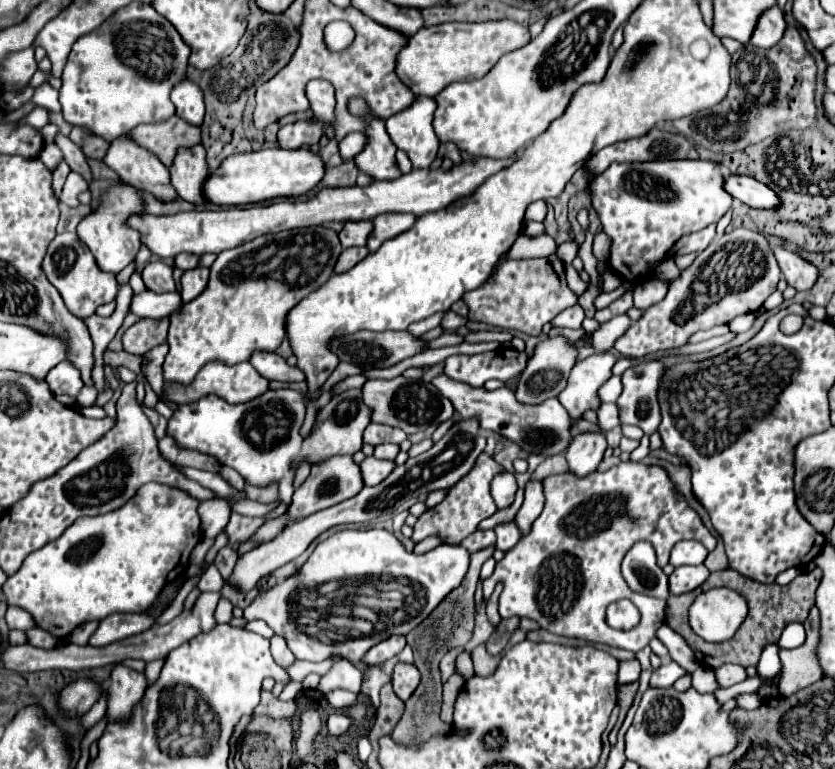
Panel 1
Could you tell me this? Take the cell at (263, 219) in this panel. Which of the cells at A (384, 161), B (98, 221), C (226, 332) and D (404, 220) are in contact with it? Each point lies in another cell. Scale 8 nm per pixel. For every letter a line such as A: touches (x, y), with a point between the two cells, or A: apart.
A: touches (387, 180)
B: touches (133, 228)
C: touches (270, 233)
D: touches (394, 212)

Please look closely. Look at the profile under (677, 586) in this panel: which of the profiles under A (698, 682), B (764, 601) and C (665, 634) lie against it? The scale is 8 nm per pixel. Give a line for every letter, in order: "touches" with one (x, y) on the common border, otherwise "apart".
A: apart
B: touches (692, 589)
C: apart

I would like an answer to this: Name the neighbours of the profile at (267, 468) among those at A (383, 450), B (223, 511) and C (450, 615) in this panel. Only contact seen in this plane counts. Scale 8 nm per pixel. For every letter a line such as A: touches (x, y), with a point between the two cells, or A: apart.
A: apart
B: apart
C: apart

